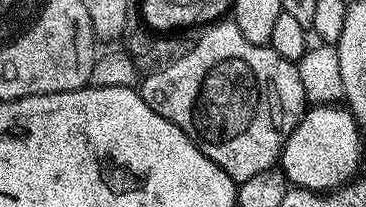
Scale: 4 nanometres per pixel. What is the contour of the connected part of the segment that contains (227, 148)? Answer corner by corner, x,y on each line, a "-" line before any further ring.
225,19
214,23
204,30
198,41
189,46
187,55
166,69
150,73
139,85
143,100
163,119
175,123
186,135
222,169
234,183
251,179
259,171
267,171
278,164
281,152
286,152
290,144
293,129
307,112
307,100
300,79
298,66
283,59
268,45
247,43
243,31
232,20

